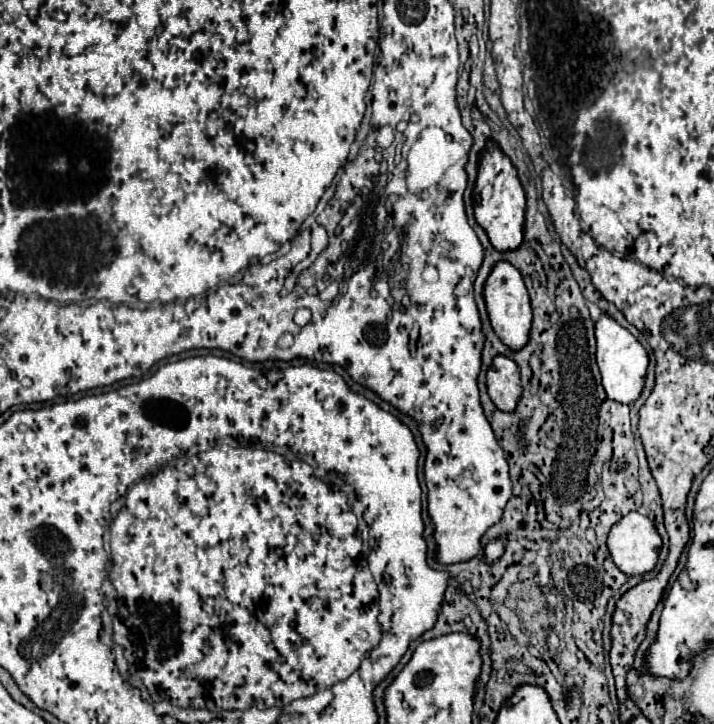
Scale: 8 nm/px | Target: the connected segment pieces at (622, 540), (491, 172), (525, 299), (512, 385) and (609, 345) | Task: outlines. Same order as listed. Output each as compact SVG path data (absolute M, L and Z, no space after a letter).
M631 511L621 521L617 521L607 539L607 547L615 565L627 577L653 571L659 559L661 545L663 541L655 525L639 511Z
M487 143L487 149L481 155L479 175L473 191L475 219L489 235L491 245L497 251L515 251L523 243L525 229L525 189L519 181L517 169L511 165L507 155L503 155L493 143Z
M499 261L487 283L485 283L485 301L487 301L487 311L489 311L489 319L491 325L497 333L497 337L511 349L511 351L519 351L529 343L529 335L531 335L531 299L529 293L525 289L523 277L521 273L507 261Z
M499 355L493 359L493 365L487 371L487 391L495 407L501 411L515 411L521 395L521 379L519 379L519 367Z
M601 315L601 319L597 321L595 337L597 337L597 365L601 369L607 397L623 405L635 403L645 387L645 375L649 365L649 355L645 347L609 315Z

